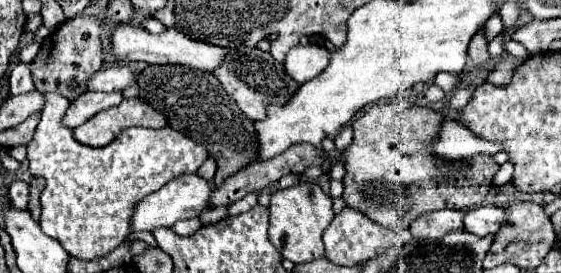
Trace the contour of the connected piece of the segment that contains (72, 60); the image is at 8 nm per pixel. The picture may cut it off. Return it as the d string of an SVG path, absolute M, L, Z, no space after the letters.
M77 16L67 20L43 42L39 54L33 60L33 78L41 94L57 92L69 100L75 100L85 92L85 80L89 74L103 68L101 58L101 20L97 16Z

